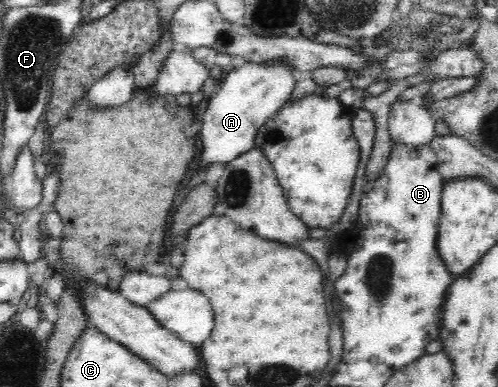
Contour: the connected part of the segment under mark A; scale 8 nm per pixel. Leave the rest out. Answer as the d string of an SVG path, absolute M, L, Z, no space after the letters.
M245 62L240 68L230 68L220 76L215 93L206 100L208 107L203 114L202 127L199 131L201 137L201 163L199 167L209 165L227 165L237 156L246 154L253 148L253 139L256 130L263 125L269 117L273 117L287 99L291 97L291 91L295 88L296 79L293 71L285 64L255 64Z

